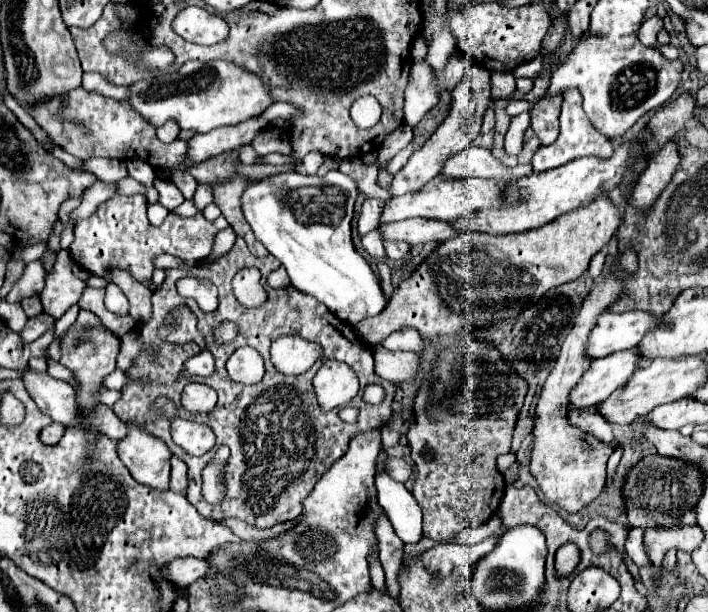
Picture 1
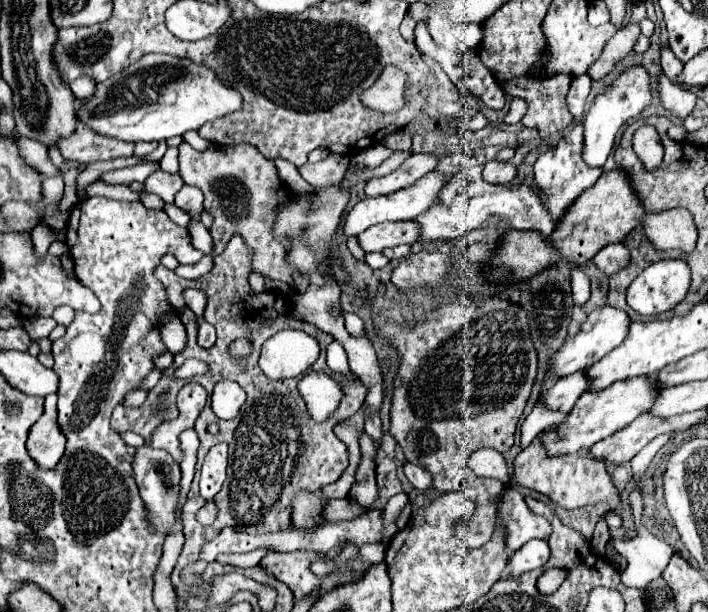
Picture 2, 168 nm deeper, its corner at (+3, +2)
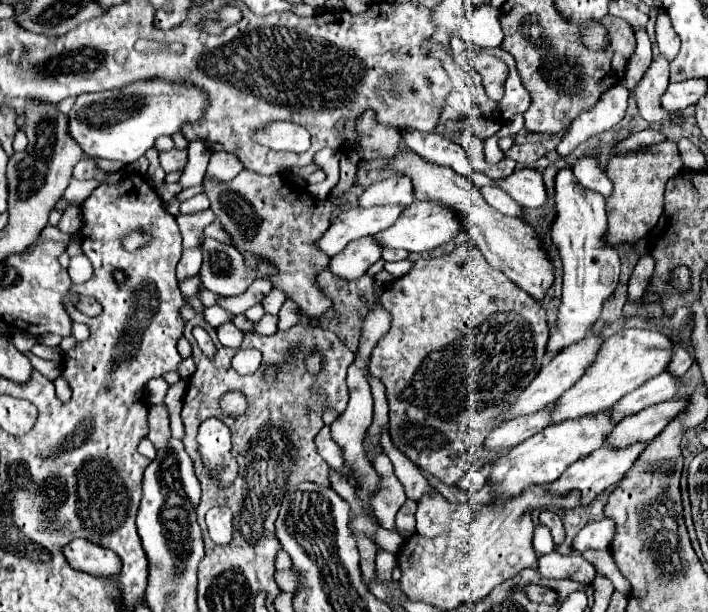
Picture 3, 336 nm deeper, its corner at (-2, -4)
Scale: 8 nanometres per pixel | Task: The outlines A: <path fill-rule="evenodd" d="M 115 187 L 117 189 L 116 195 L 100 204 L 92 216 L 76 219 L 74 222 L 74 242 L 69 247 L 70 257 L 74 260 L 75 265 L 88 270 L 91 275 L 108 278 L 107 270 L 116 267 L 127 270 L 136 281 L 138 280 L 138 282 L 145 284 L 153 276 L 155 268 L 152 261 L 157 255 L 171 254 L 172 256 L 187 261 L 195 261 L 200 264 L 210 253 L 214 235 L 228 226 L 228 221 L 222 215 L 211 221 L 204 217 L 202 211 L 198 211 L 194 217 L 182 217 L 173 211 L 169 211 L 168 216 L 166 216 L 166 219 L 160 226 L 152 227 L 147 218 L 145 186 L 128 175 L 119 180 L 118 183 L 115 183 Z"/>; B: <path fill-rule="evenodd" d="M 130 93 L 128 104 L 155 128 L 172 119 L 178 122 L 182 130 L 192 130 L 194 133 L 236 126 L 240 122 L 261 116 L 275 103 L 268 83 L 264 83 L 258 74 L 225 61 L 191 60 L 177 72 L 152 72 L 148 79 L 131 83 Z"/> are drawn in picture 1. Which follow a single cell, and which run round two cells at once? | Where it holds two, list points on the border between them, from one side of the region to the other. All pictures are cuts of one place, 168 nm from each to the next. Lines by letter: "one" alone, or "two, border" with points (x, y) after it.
A: two, border (117, 194), (131, 195), (138, 192), (144, 194)
B: one

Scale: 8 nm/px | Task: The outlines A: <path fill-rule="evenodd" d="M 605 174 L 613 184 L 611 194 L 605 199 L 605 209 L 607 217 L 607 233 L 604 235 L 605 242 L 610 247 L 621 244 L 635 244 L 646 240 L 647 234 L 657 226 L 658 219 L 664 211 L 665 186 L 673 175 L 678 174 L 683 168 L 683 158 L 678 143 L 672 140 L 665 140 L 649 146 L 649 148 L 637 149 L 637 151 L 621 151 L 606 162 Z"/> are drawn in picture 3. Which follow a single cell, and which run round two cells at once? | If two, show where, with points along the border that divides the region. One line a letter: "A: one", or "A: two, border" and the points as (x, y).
A: one

